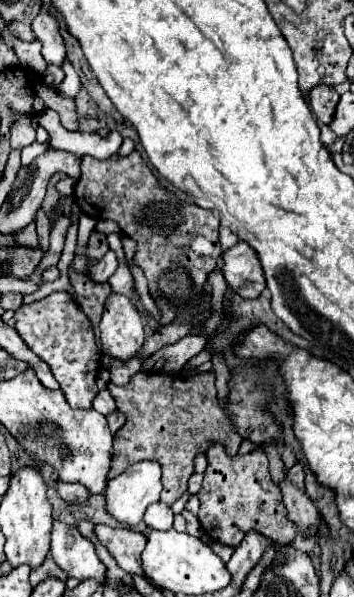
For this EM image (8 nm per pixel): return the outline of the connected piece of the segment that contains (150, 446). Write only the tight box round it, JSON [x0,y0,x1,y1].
[107,371,241,505]

